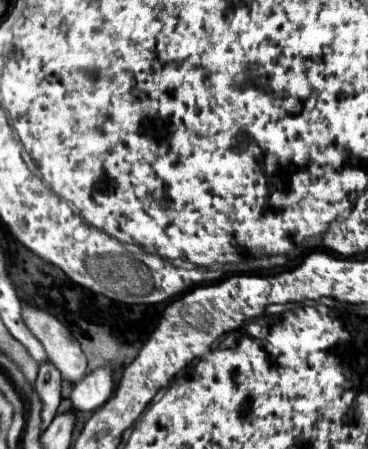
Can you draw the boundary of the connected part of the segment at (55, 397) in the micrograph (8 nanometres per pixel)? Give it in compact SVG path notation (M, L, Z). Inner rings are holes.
M45 361L39 365L39 375L37 375L35 387L43 401L41 415L43 415L43 429L45 429L53 421L57 407L61 403L61 373L51 361Z

